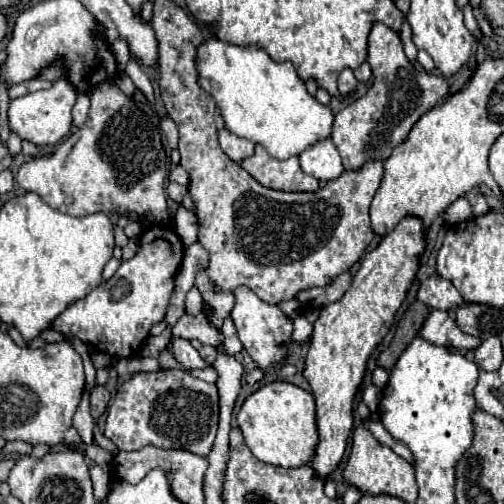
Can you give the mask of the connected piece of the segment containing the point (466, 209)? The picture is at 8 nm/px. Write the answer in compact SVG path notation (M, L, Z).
M463 196L459 200L455 200L443 214L443 220L445 224L457 224L457 222L463 222L463 220L469 220L473 214L471 214L471 204L469 200Z

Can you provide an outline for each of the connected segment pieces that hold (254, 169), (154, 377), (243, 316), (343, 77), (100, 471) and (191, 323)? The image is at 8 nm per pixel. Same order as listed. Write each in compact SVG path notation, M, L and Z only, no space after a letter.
M255 146L255 154L245 158L241 166L263 186L285 192L315 192L319 188L317 178L305 174L297 156L289 160L275 160L263 146Z
M161 368L157 372L139 372L131 380L121 384L113 404L109 406L105 436L113 440L119 446L119 450L139 450L143 446L157 446L157 448L181 448L199 456L207 456L215 440L217 420L219 420L219 396L215 384L191 376L187 370Z
M239 286L235 290L235 298L237 298L237 302L233 308L233 320L237 326L239 340L243 342L243 348L247 350L247 354L259 364L259 368L271 368L271 366L283 362L283 358L287 356L285 344L293 332L293 322L277 306L259 300L245 286Z
M345 68L345 70L339 74L339 92L341 92L343 96L347 96L347 94L351 94L351 92L355 90L355 86L357 86L357 80L355 80L355 76L353 76L353 70Z
M91 466L91 480L93 480L93 490L95 490L95 498L97 502L101 502L107 494L107 482L109 482L109 472L101 466Z
M183 314L175 326L171 328L173 336L175 338L185 338L185 340L199 340L201 344L211 344L211 346L217 346L219 342L223 342L223 334L219 330L215 330L213 326L209 326L209 322L203 318L197 318L197 316L189 316L189 314Z

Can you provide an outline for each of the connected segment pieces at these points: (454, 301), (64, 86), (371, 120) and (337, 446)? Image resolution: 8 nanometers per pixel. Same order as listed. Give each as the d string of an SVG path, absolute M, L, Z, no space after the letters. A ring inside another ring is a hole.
M431 276L423 280L417 298L429 308L437 308L437 310L455 310L463 304L463 298L457 292L457 288L441 276Z
M61 78L61 80L55 80L53 86L47 90L37 90L37 92L27 94L23 98L11 100L11 104L9 104L11 130L15 130L23 140L29 140L37 146L57 144L71 130L71 124L73 124L71 108L77 100L77 94L79 92L73 88L73 84L67 78Z
M375 24L369 34L369 58L373 68L373 86L363 98L353 100L343 108L333 122L333 144L337 146L345 170L361 170L363 164L381 160L385 162L393 148L405 142L415 122L445 100L449 84L441 74L427 74L417 70L405 56L399 34L385 24Z
M405 216L393 232L385 234L379 244L367 252L345 296L321 308L321 314L313 324L313 336L309 340L303 374L311 384L317 404L319 444L311 466L321 478L329 476L343 458L347 438L353 430L353 402L365 374L365 364L375 346L387 336L395 320L395 312L399 310L411 282L415 280L425 248L427 228L423 220L417 216Z

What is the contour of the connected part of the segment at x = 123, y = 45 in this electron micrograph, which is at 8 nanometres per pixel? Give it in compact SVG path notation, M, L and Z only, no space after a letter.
M117 38L117 42L111 42L109 46L111 46L111 50L113 50L113 56L117 58L117 68L119 68L119 72L123 72L123 70L125 70L125 64L127 64L129 58L131 58L131 54L129 54L129 44L127 44L123 38Z

